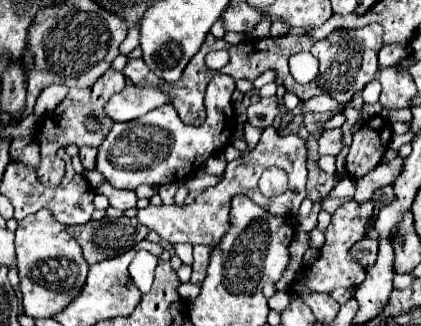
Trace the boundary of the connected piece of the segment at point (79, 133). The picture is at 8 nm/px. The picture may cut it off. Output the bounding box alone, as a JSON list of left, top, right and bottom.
[37,70,125,188]

